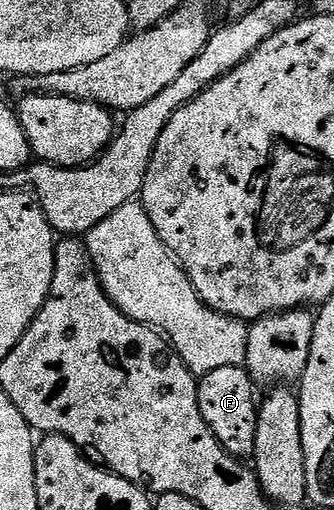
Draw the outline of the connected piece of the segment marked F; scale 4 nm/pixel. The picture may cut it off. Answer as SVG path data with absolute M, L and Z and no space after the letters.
M244 366L220 367L217 371L209 371L209 375L198 378L199 390L197 403L201 407L201 419L213 431L213 435L234 457L251 459L255 455L255 440L257 439L257 386L255 381L247 374Z

